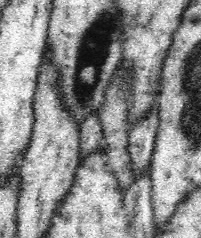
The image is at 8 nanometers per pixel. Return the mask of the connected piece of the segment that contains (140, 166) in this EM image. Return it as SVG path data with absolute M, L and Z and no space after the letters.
M159 96L154 97L156 103L152 105L150 113L144 115L144 119L128 133L127 147L128 155L131 159L132 178L140 178L146 169L151 166L151 157L155 145L155 137L157 134L157 125L159 118L157 111L159 110Z

